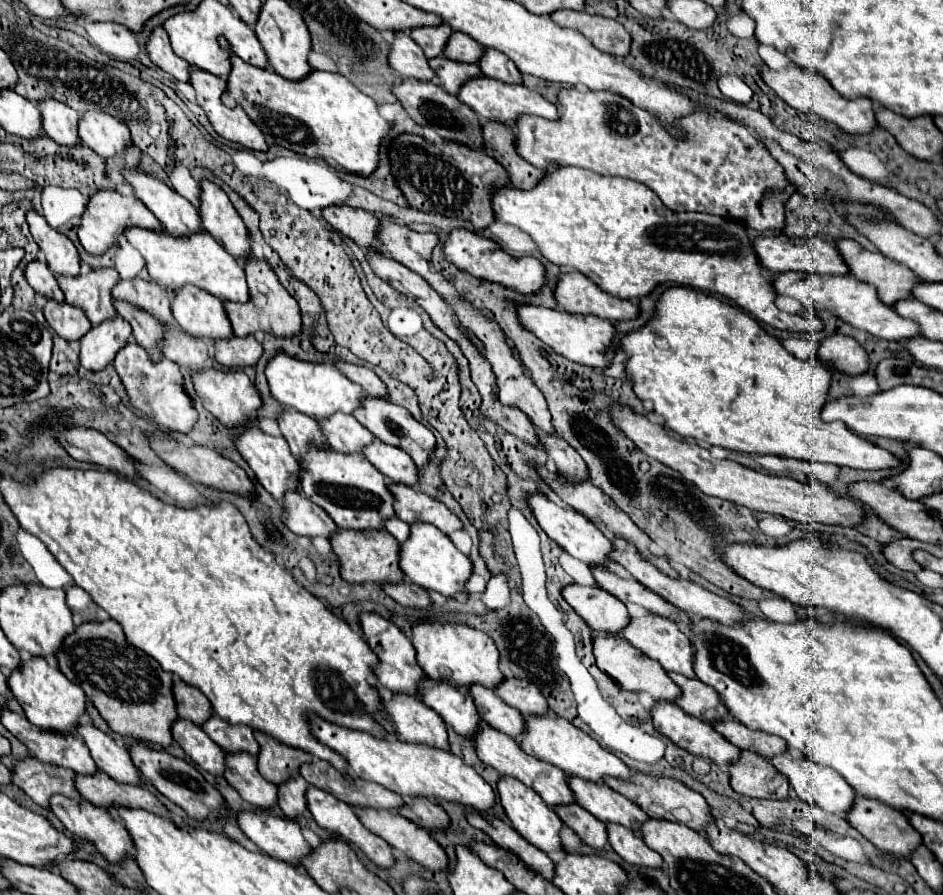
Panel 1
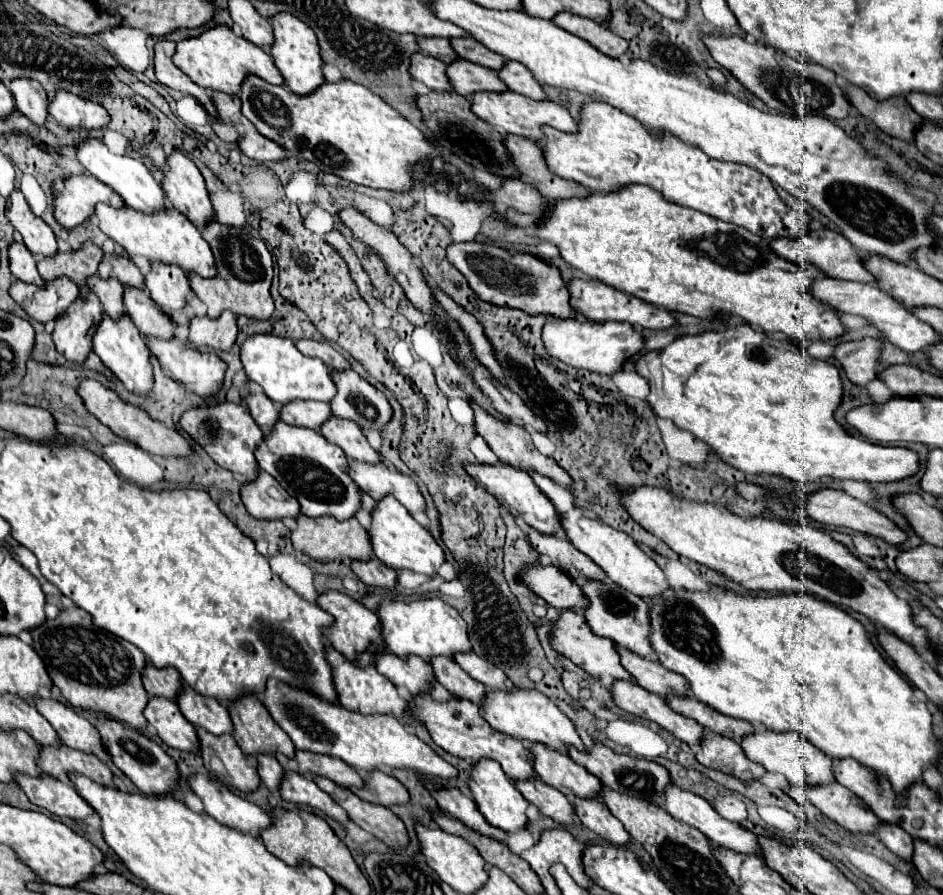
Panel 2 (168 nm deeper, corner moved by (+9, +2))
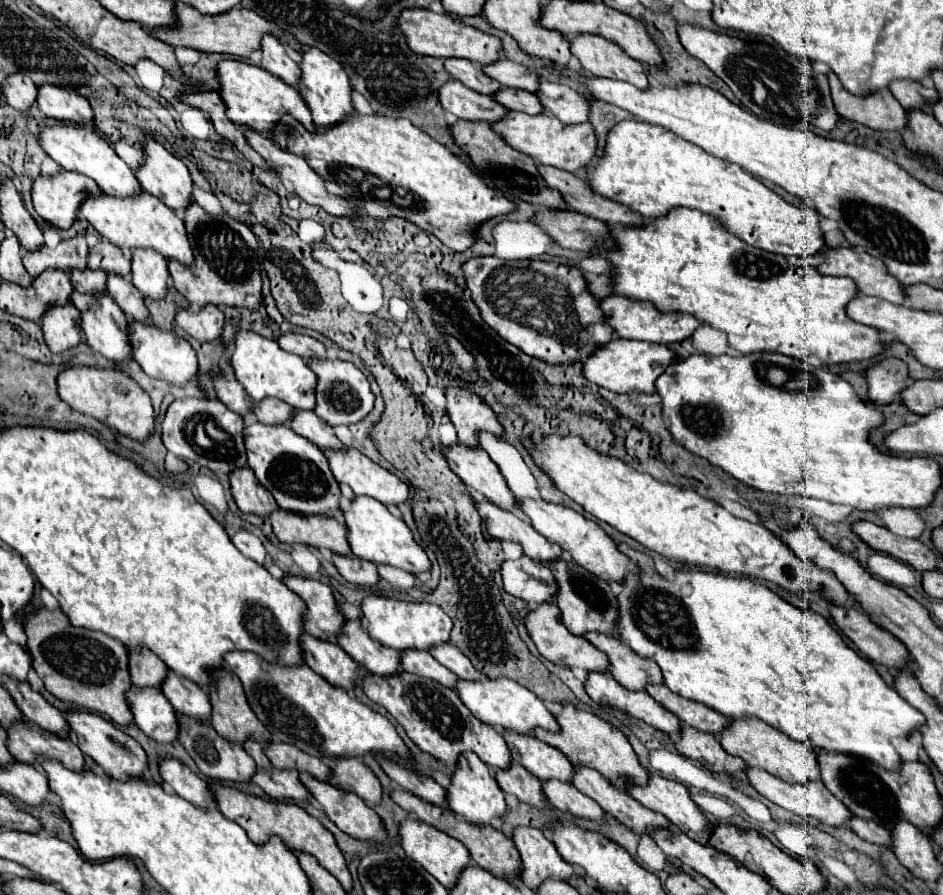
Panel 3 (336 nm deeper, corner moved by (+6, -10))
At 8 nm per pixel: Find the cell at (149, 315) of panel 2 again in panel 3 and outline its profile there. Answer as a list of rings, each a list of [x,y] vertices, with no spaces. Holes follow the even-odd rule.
[[[108,272],[108,292],[110,296],[116,300],[116,304],[124,310],[124,314],[130,320],[144,320],[150,322],[148,318],[148,310],[144,306],[144,298],[142,294],[136,290],[136,286],[130,282],[130,278],[124,276],[116,276],[112,272]]]

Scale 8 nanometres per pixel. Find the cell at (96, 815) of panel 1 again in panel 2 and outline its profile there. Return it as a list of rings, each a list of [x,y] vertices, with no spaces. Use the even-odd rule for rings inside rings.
[[[45,774],[41,780],[31,780],[31,776],[19,776],[17,784],[23,788],[33,804],[45,808],[59,818],[85,820],[95,814],[95,810],[77,794],[77,790],[63,780]]]

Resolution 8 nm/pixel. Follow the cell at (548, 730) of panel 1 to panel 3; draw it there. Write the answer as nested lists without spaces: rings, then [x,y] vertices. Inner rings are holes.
[[[484,678],[484,680],[458,680],[454,688],[464,702],[464,706],[486,724],[492,724],[494,728],[508,728],[520,734],[530,734],[534,728],[544,730],[558,730],[558,722],[552,716],[552,712],[542,704],[542,700],[530,692],[528,688],[522,688],[518,682],[510,682],[508,678]]]

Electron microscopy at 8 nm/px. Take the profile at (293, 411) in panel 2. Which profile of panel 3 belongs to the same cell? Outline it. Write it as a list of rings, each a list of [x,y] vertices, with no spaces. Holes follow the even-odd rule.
[[[264,398],[258,404],[252,404],[252,414],[258,418],[262,424],[288,424],[292,416],[292,406],[284,404],[282,400],[276,398]]]

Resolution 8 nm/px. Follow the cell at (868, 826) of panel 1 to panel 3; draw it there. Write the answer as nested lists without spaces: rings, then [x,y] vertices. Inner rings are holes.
[[[752,766],[746,768],[746,776],[748,776],[748,782],[754,786],[756,792],[760,792],[770,802],[782,806],[784,810],[790,810],[790,812],[800,814],[800,816],[806,816],[806,818],[808,816],[810,818],[816,818],[822,824],[848,826],[848,818],[852,814],[848,812],[848,808],[844,808],[844,804],[840,804],[840,800],[836,800],[832,796],[832,792],[828,792],[828,788],[824,788],[821,780],[806,782],[806,784],[788,784],[788,782],[784,782],[784,780],[772,776],[772,774],[768,774],[766,770],[752,768]]]

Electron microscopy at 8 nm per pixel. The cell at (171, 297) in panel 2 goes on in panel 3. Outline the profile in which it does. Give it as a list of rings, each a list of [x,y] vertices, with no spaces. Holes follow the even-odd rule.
[[[150,248],[132,250],[132,284],[148,298],[160,300],[168,290],[168,260]]]

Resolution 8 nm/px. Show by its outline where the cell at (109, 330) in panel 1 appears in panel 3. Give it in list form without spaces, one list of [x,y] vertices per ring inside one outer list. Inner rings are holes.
[[[72,304],[48,308],[44,312],[40,326],[44,332],[44,342],[54,354],[64,352],[80,342],[82,332],[80,332],[80,324],[76,322],[78,316],[80,312],[76,312]]]

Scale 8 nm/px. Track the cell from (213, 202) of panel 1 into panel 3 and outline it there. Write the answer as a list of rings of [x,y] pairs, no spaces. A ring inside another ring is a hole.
[[[154,138],[144,142],[144,162],[134,174],[142,190],[160,198],[176,212],[186,210],[186,204],[192,202],[192,178],[188,168]]]

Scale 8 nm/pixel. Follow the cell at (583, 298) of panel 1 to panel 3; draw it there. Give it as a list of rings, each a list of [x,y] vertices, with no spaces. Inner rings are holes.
[[[608,296],[600,302],[606,322],[614,328],[618,338],[630,338],[630,340],[644,340],[644,342],[656,342],[656,344],[672,344],[682,342],[694,334],[694,330],[702,324],[696,322],[694,316],[688,316],[684,312],[660,312],[654,304],[644,300],[634,300],[626,296]]]

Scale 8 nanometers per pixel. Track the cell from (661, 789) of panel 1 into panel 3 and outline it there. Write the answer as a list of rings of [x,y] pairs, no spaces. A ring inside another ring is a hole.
[[[564,704],[560,714],[556,714],[556,720],[560,726],[558,732],[548,732],[548,730],[536,728],[534,736],[538,740],[558,748],[560,752],[564,752],[572,764],[584,764],[584,766],[596,768],[618,788],[626,790],[630,784],[646,784],[646,780],[648,780],[646,770],[640,766],[626,736],[618,728],[614,728],[610,722],[602,720],[600,716],[596,716],[592,712],[580,710],[574,704]]]

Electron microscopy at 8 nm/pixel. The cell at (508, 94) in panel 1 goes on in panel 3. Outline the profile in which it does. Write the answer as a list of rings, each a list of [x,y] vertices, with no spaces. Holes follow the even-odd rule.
[[[508,112],[508,116],[492,124],[492,128],[496,128],[496,132],[500,132],[500,136],[508,140],[508,144],[512,144],[514,148],[520,148],[520,152],[524,154],[530,154],[538,164],[554,166],[554,168],[560,168],[572,174],[588,168],[596,154],[598,140],[596,140],[594,126],[590,122],[576,124],[576,126],[564,126],[554,116],[546,116],[546,114],[528,116],[522,112]]]

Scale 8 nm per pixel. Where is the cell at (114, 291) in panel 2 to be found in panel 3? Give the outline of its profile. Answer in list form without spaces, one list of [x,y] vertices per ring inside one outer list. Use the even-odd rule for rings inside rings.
[[[72,270],[70,272],[72,286],[78,292],[102,292],[106,290],[106,272],[104,270]]]

